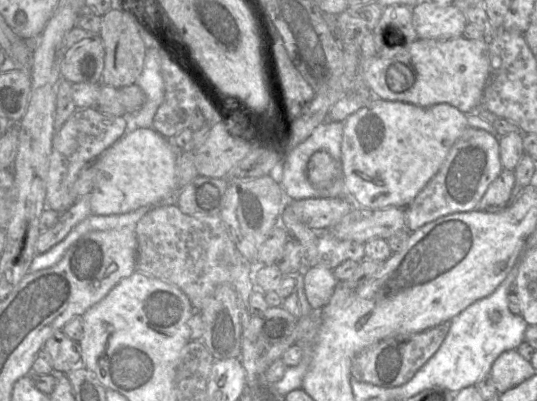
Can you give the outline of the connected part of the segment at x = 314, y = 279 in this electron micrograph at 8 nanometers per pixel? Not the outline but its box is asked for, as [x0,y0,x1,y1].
[299,264,339,309]

